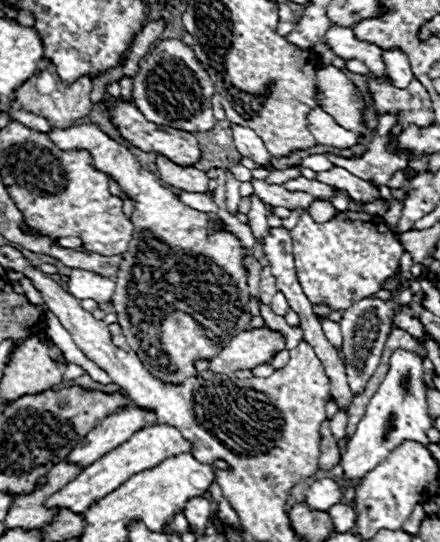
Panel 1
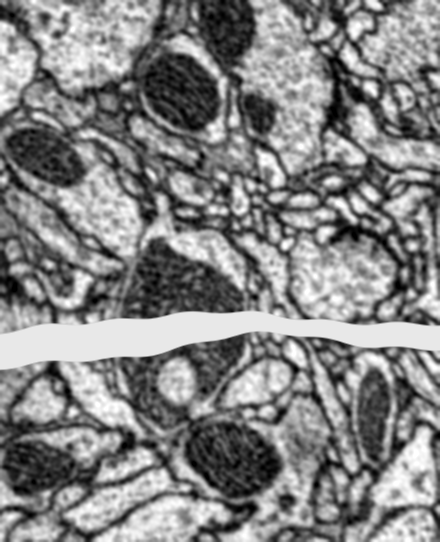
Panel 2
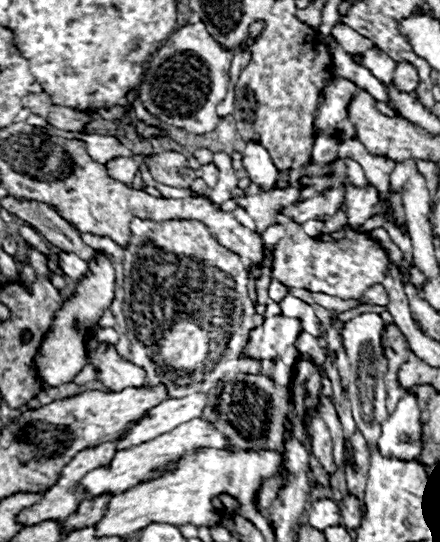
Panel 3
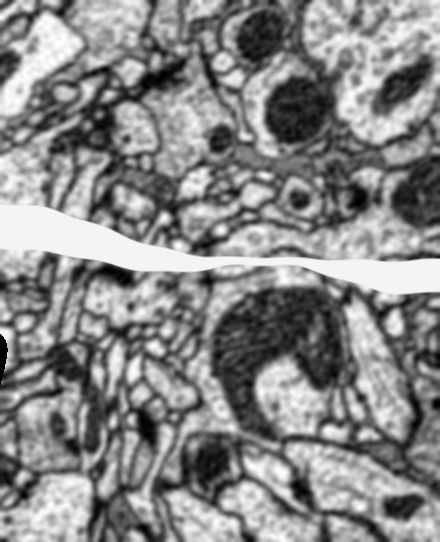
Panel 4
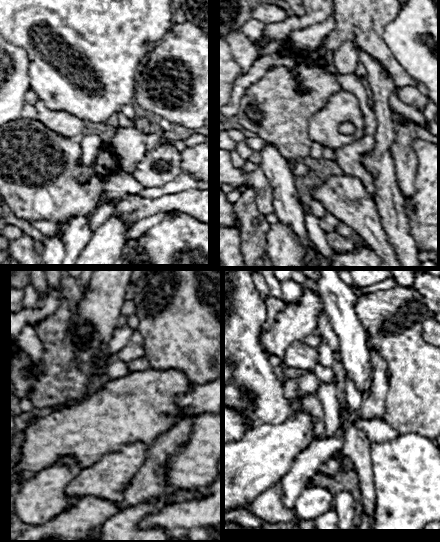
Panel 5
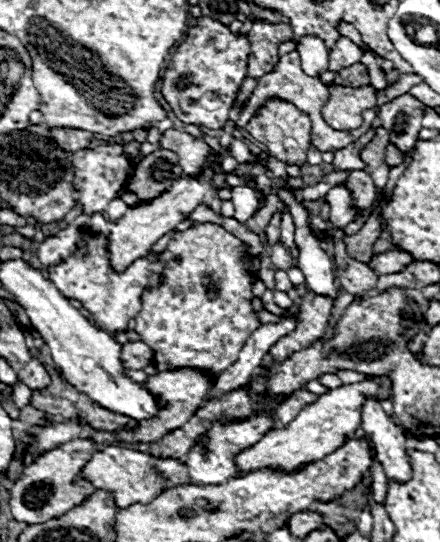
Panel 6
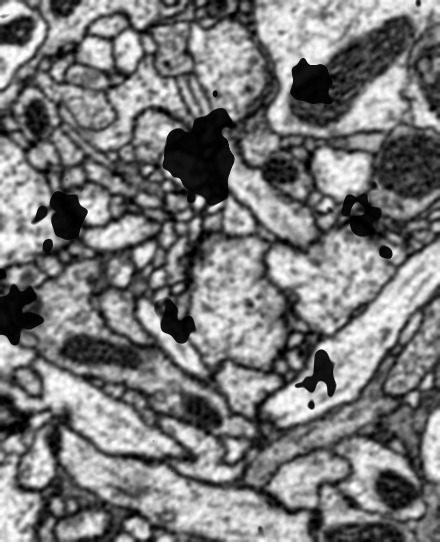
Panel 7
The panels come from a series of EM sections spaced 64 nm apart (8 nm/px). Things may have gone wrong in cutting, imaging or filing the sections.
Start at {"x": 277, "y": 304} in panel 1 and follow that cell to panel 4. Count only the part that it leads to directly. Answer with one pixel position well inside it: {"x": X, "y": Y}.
{"x": 165, "y": 330}

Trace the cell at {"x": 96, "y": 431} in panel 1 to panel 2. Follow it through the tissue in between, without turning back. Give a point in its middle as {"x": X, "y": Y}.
{"x": 141, "y": 458}

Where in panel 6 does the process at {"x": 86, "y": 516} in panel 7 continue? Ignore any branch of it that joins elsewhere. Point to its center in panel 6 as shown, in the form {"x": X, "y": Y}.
{"x": 379, "y": 486}

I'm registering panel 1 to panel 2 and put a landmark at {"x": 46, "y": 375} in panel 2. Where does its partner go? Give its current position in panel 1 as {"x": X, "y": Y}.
{"x": 48, "y": 325}

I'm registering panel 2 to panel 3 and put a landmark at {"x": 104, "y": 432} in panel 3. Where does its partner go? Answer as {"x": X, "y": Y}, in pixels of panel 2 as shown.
{"x": 97, "y": 464}

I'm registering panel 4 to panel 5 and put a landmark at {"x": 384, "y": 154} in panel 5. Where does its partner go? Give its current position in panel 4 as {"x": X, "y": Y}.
{"x": 84, "y": 150}

